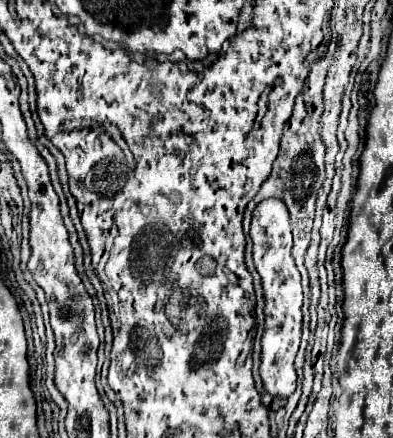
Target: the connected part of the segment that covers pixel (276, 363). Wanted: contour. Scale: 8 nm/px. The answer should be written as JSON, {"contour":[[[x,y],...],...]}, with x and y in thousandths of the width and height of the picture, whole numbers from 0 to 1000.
{"contour":[[[672,454],[651,468],[641,491],[636,539],[646,550],[646,610],[667,632],[672,683],[677,683],[672,701],[677,742],[667,765],[662,861],[672,870],[672,884],[697,906],[733,906],[753,888],[748,820],[768,765],[768,651],[763,651],[763,623],[738,582],[743,532],[738,532],[733,477],[718,454]]]}

